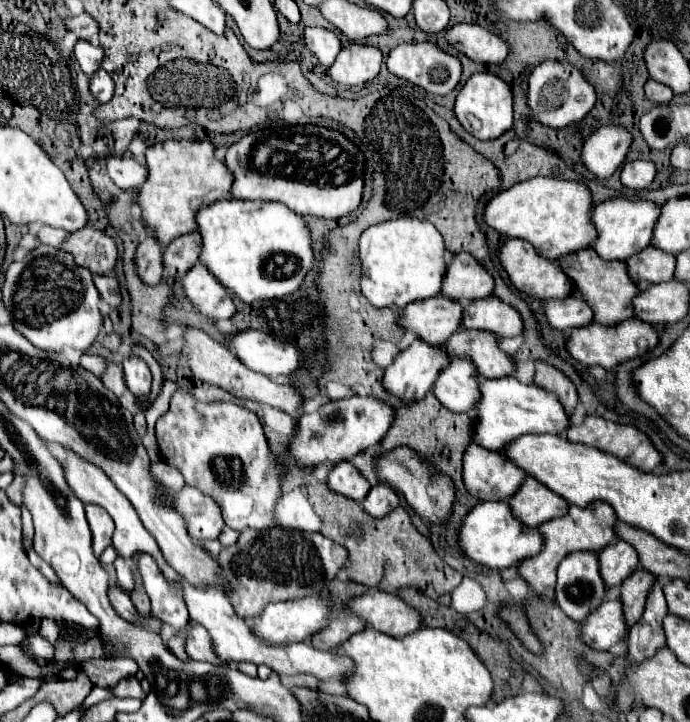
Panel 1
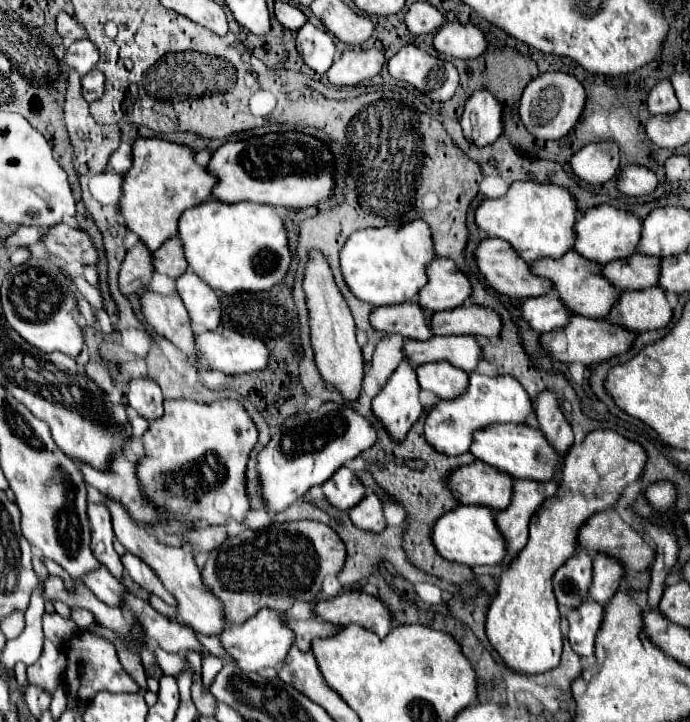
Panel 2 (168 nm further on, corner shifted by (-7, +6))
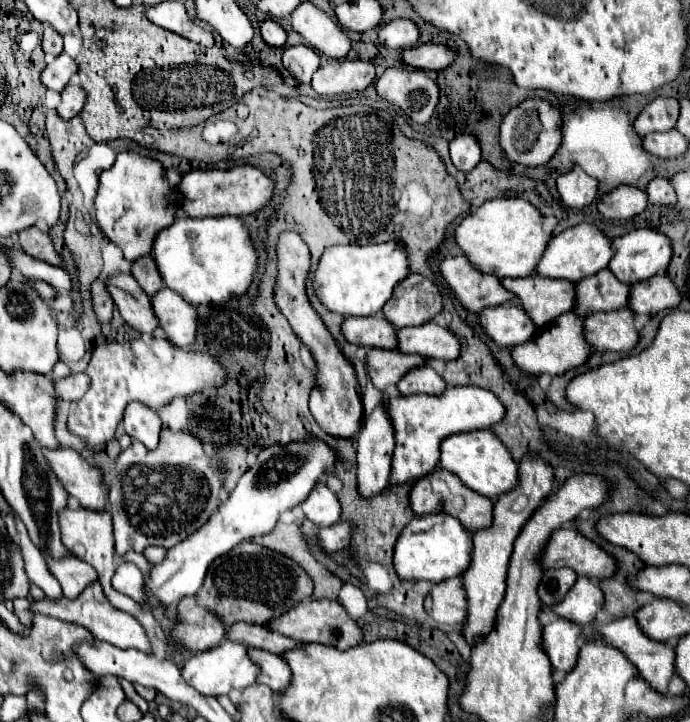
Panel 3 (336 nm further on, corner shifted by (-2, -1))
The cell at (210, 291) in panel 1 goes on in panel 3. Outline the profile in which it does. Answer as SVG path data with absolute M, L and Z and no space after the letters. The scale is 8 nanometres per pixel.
M170 288L158 290L152 296L152 308L158 318L158 328L176 348L188 348L196 336L196 310L180 300Z

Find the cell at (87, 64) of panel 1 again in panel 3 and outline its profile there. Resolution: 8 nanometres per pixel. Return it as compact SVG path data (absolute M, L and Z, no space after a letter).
M60 54L58 58L54 58L42 72L40 80L48 90L54 92L62 92L66 88L66 84L72 80L72 76L76 74L76 60L70 58L68 54Z

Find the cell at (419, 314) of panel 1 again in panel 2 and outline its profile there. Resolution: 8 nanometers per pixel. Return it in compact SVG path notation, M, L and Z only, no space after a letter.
M415 301L399 303L389 307L377 307L371 313L371 325L377 331L399 333L409 339L431 339L435 333L431 329L431 313L427 313Z

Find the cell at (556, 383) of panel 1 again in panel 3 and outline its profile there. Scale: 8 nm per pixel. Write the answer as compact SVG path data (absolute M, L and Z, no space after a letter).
M524 456L520 462L520 484L512 488L510 492L502 494L498 502L494 504L494 520L488 528L472 534L472 558L470 566L462 574L462 588L466 592L466 604L468 604L468 616L462 628L462 636L466 638L468 646L474 646L480 638L484 638L494 628L496 610L504 598L506 590L506 570L512 556L514 540L518 538L522 526L530 520L530 516L542 506L542 502L552 494L554 490L554 474L552 468L542 462L540 458Z

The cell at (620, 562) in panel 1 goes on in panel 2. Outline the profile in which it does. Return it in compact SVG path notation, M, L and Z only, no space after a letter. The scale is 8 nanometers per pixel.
M599 553L593 557L593 591L589 597L601 605L607 605L617 593L621 579L625 577L625 567L615 557Z

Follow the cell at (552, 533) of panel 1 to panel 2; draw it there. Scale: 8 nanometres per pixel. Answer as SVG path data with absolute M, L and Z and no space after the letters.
M595 429L567 451L559 491L533 515L529 541L503 571L497 597L493 597L487 611L487 637L509 669L517 673L543 673L559 665L563 635L553 593L553 573L579 551L577 533L581 525L593 513L613 509L623 489L641 477L645 463L647 451L613 429Z

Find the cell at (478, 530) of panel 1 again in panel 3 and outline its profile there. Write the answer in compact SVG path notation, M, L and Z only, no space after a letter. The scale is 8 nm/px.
M428 514L412 520L404 532L398 536L394 546L394 570L400 580L430 580L444 582L448 578L460 576L468 568L472 552L472 534L460 524L460 520L448 514Z

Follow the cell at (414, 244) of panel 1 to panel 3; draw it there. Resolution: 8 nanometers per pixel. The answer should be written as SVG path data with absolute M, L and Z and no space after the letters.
M394 242L372 246L332 246L314 270L314 294L332 312L342 316L372 316L390 300L392 288L408 276L408 258L404 248Z

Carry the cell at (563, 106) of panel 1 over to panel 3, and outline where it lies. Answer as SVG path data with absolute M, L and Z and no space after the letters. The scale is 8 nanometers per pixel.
M526 100L520 106L512 108L500 124L500 146L506 158L522 166L544 166L554 156L560 146L560 126L562 116L552 104L544 100Z

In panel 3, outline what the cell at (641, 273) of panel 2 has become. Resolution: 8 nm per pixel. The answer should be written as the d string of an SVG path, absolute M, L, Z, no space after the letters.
M600 270L574 286L574 308L580 318L586 318L594 312L610 312L624 308L624 300L628 298L628 288L620 284L608 270Z

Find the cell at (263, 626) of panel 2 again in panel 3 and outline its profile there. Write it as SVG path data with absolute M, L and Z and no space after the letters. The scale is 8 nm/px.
M224 640L220 646L188 658L186 664L182 666L180 674L202 696L218 698L222 694L230 694L232 690L244 690L248 684L254 684L254 680L256 680L256 664L252 664L248 660L246 650L248 650L246 644L236 644L236 642Z

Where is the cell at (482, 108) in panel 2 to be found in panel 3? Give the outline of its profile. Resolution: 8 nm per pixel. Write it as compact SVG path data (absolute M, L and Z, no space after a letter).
M472 134L456 138L450 142L452 164L462 172L470 172L480 162L480 154L482 154L480 144Z

